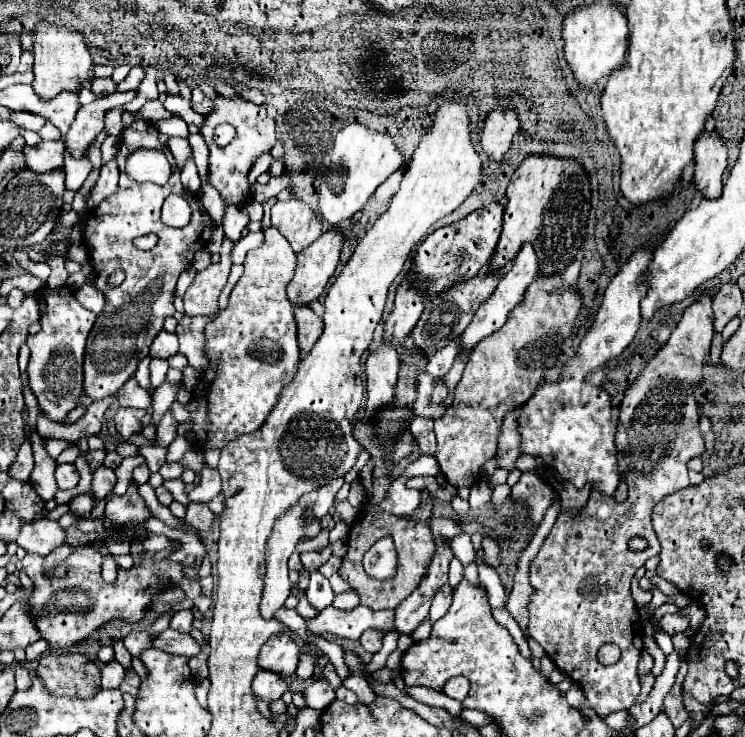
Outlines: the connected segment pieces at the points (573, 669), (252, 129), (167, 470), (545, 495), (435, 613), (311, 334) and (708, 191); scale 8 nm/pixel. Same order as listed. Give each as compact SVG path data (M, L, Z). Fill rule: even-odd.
M702 295L694 305L690 305L676 329L672 331L666 345L658 351L658 355L648 361L646 369L638 375L632 387L626 391L626 397L620 403L620 419L618 419L618 433L616 433L616 447L618 447L618 463L620 463L620 479L628 485L628 499L618 503L600 491L592 491L588 503L580 513L562 511L544 539L538 555L530 563L530 585L534 587L534 595L530 595L528 613L528 635L538 641L546 655L554 661L554 665L578 683L586 695L586 701L596 711L600 719L606 719L614 711L630 709L638 695L638 659L644 649L644 629L640 623L640 615L636 603L630 595L630 581L638 567L642 567L652 555L660 551L658 537L654 527L650 525L652 509L658 505L660 499L666 495L688 487L688 469L686 461L690 457L700 457L704 453L704 441L698 427L698 401L692 395L692 383L702 379L704 359L710 351L710 341L714 335L714 317L712 317L712 295ZM670 421L680 421L680 429L668 429ZM644 537L648 547L644 551L632 551L630 539ZM616 643L622 649L622 657L616 665L604 667L598 663L596 653L600 645Z
M218 93L212 97L212 103L214 103L214 109L210 111L210 115L204 115L204 123L198 129L200 135L206 139L208 149L210 149L208 183L218 189L224 203L242 205L244 201L250 199L248 173L250 173L254 161L274 147L274 143L276 143L276 127L274 127L274 121L268 117L266 107L262 107L262 105L254 105L250 101L242 103L242 101L236 101L234 97L218 95ZM218 123L230 123L236 129L236 137L226 147L218 147L212 141L212 131L214 131L214 127Z
M167 463L164 467L160 467L160 475L167 479L178 479L181 477L184 469L179 463Z
M524 471L520 481L512 487L514 501L524 501L526 511L532 523L540 523L550 501L552 501L552 487L544 483L534 471Z
M447 583L435 594L429 610L429 618L432 626L448 611L452 603L451 592L452 588Z
M296 307L296 323L298 323L298 343L300 351L308 353L314 341L322 333L322 319L312 311L312 307Z
M704 129L694 145L694 183L704 197L720 197L722 193L722 173L726 171L726 143L720 139L718 131Z

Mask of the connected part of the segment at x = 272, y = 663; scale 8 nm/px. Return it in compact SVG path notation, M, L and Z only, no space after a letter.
M276 635L262 645L258 655L258 665L262 669L288 677L296 671L298 655L300 655L300 649L294 643L294 639L290 639L290 635Z

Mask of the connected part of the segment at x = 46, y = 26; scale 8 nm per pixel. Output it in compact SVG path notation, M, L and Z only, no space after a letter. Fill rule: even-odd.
M40 21L36 25L36 33L34 33L34 57L36 57L36 61L34 61L32 87L38 93L38 97L42 97L42 99L52 99L64 89L78 91L80 89L78 79L92 79L94 77L92 57L86 49L84 35L76 29L58 27L58 25Z

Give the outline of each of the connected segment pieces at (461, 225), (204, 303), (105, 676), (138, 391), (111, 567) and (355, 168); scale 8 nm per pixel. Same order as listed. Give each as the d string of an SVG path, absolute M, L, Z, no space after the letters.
M490 203L490 205L470 213L468 217L430 233L420 243L416 257L414 257L412 271L416 271L420 277L418 285L426 287L432 293L440 293L442 289L446 289L462 279L474 277L494 255L496 241L502 231L502 211L504 211L504 207L500 203Z
M224 237L220 255L222 261L218 265L210 265L208 269L200 271L190 285L190 289L184 293L184 311L186 315L214 315L218 311L218 297L222 287L226 285L228 271L230 271L230 249L232 241Z
M96 661L100 671L102 671L102 689L112 689L112 687L118 687L126 675L126 669L118 663L118 661L112 661L112 663L100 663Z
M130 379L130 383L126 383L126 387L122 387L122 391L118 393L118 403L120 407L148 409L152 405L152 397L136 383L136 379Z
M104 557L104 565L102 565L102 577L106 583L114 583L116 579L116 571L118 571L118 565L114 563L112 557Z
M354 121L344 125L336 137L332 147L332 165L322 173L322 183L318 191L320 215L330 225L340 225L346 219L352 219L354 213L362 209L362 205L370 199L380 183L384 183L404 161L404 155L398 151L394 137L390 133L378 133L368 129L366 125Z

